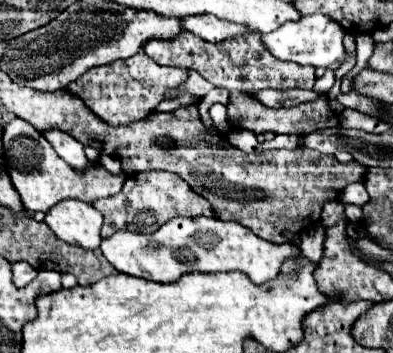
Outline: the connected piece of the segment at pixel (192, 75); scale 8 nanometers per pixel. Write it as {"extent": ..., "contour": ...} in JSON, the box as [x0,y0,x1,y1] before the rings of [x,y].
{"extent":[172,70,214,96],"contour":[[[188,70],[188,80],[184,82],[184,88],[172,92],[172,96],[176,96],[178,92],[190,92],[190,94],[196,94],[196,96],[206,96],[212,88],[214,88],[214,86],[212,86],[210,82],[204,80],[200,74]]]}

